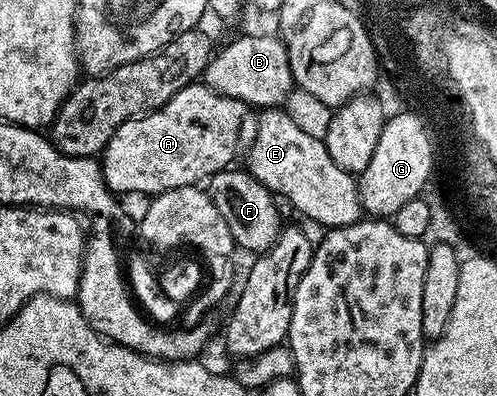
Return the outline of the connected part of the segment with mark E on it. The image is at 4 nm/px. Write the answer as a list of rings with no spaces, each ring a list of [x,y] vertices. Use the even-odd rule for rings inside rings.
[[[266,108],[259,114],[262,115],[254,126],[254,139],[244,162],[250,175],[279,199],[287,198],[304,217],[319,222],[322,228],[347,226],[359,221],[364,211],[355,175],[336,168],[336,160],[328,156],[325,141],[308,136],[289,118],[285,109]]]

